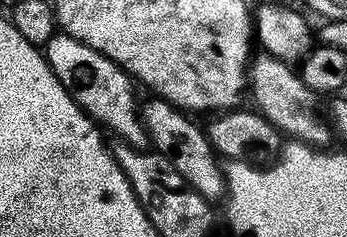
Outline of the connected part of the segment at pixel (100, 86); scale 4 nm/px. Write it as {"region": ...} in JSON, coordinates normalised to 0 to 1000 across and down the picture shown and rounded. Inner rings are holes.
{"region":[[[190,143],[150,148],[130,186],[130,232],[153,312],[182,350],[182,367],[202,384],[216,435],[274,511],[277,527],[334,557],[343,570],[334,578],[346,595],[380,616],[409,612],[409,591],[418,591],[418,527],[406,502],[403,460],[389,460],[389,405],[378,392],[383,338],[369,308],[314,241],[294,236],[280,211]]]}

